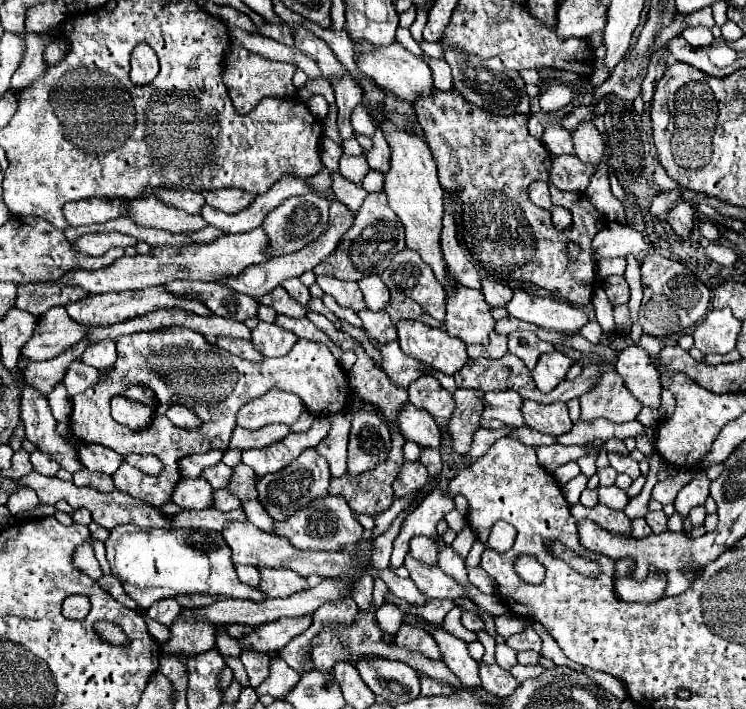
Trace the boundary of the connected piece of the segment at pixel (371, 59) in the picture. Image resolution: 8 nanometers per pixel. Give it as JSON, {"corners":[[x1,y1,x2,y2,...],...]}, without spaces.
{"corners":[[354,40,354,62,366,80,372,80,376,86,392,92,396,98,406,100,406,102,414,102,418,96,430,96,430,92,434,88,432,70,428,68,428,64,422,58,408,52,398,42,392,42,390,46,374,48,374,46,370,46,370,42]]}

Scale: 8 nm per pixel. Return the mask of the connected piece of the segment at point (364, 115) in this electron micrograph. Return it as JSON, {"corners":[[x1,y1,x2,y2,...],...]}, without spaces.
{"corners":[[362,104,352,110,352,126,354,126,354,132,356,134,374,136,374,132,376,132,376,126,374,126,372,118,370,118,366,106,362,106]]}

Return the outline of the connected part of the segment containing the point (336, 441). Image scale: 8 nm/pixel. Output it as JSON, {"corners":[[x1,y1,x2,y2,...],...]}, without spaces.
{"corners":[[348,410,332,414,330,424,332,428,328,436,316,446,316,450,328,460,332,476,340,476,346,472,346,448,348,448,348,438,350,438,352,414]]}

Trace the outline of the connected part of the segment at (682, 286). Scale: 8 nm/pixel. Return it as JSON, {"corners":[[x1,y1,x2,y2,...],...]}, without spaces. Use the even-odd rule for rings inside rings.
{"corners":[[648,254,642,262,642,286,644,298,640,304,640,324,648,336,668,336,684,332,686,328,698,324,708,310,710,292,708,288,680,262,668,260,660,254]]}

